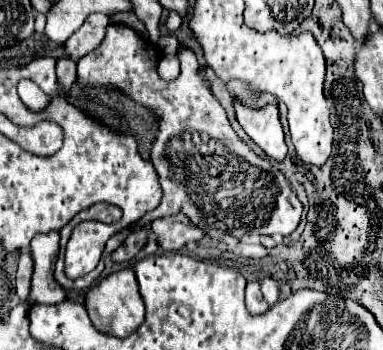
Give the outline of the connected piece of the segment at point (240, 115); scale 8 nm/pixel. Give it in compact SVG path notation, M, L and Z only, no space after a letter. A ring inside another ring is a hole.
M235 101L235 113L243 131L265 151L267 157L275 161L285 159L287 145L283 139L283 127L275 105L267 105L265 109L257 111L251 107L243 107Z

